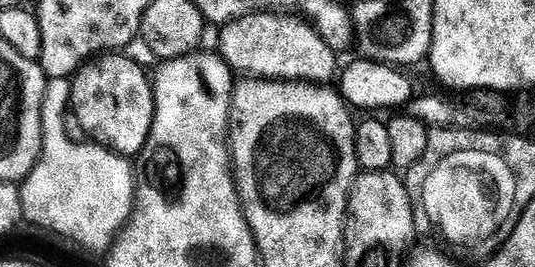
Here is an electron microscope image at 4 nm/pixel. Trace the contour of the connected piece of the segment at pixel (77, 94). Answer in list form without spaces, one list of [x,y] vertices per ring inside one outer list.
[[[111,51],[87,62],[71,81],[69,104],[94,144],[128,159],[138,158],[149,139],[155,118],[152,78],[131,57]]]

